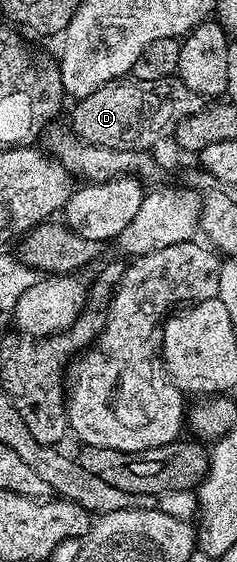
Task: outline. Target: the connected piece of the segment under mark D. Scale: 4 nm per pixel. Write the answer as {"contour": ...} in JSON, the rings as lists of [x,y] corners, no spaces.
{"contour":[[[174,75],[154,81],[109,81],[99,87],[99,91],[91,91],[91,95],[80,98],[74,105],[77,106],[69,117],[69,125],[74,135],[81,140],[78,142],[94,149],[149,151],[168,133],[170,136],[182,119],[198,113],[203,107],[203,98]]]}

